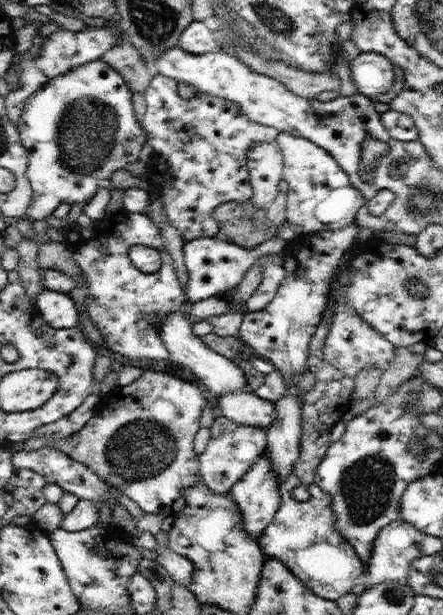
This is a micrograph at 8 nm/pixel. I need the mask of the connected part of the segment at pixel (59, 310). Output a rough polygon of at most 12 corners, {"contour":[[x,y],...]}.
{"contour":[[45,287],[35,300],[48,326],[79,326],[70,294]]}

